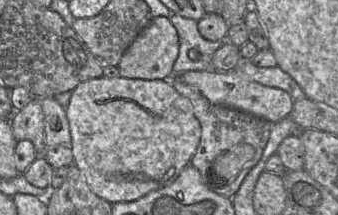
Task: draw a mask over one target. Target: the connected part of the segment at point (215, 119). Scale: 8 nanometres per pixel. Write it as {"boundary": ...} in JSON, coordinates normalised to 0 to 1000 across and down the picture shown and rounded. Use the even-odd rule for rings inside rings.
{"boundary":[[[512,349],[497,381],[533,442],[553,456],[568,479],[574,530],[595,581],[592,656],[580,707],[565,740],[562,767],[574,772],[592,800],[601,851],[624,888],[669,921],[686,926],[707,884],[725,823],[766,753],[781,688],[790,674],[802,591],[811,572],[799,572],[787,558],[701,507],[627,484],[580,405],[533,377],[518,358],[518,349]],[[707,670],[743,674],[751,693],[751,726],[740,749],[725,758],[719,786],[701,814],[701,823],[686,847],[672,856],[669,842],[675,837],[651,837],[660,828],[642,828],[645,814],[633,795],[633,772],[642,753],[639,735],[666,702],[675,702]]]}

